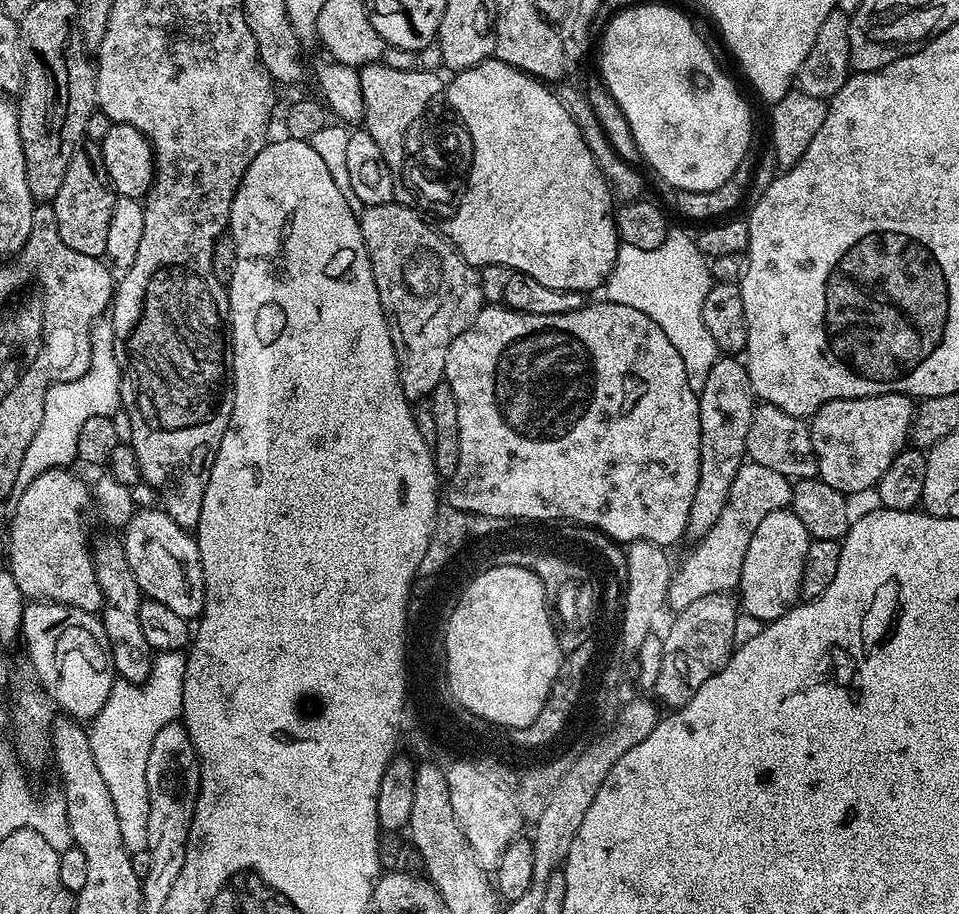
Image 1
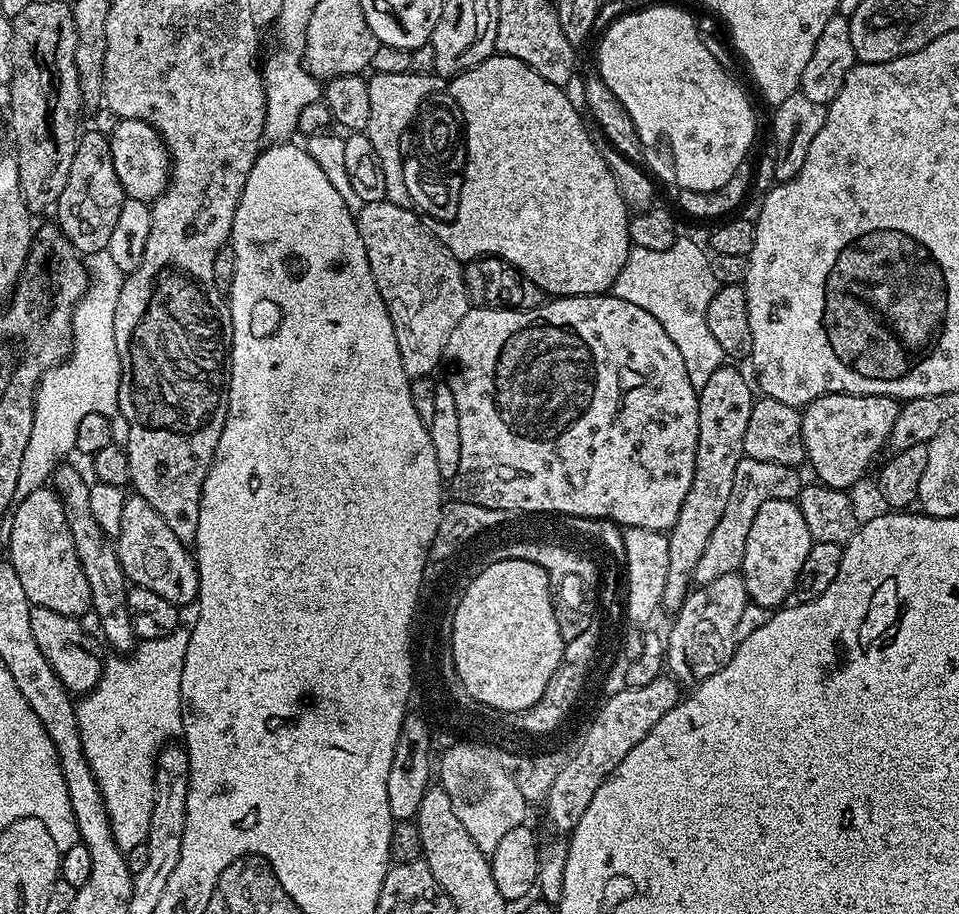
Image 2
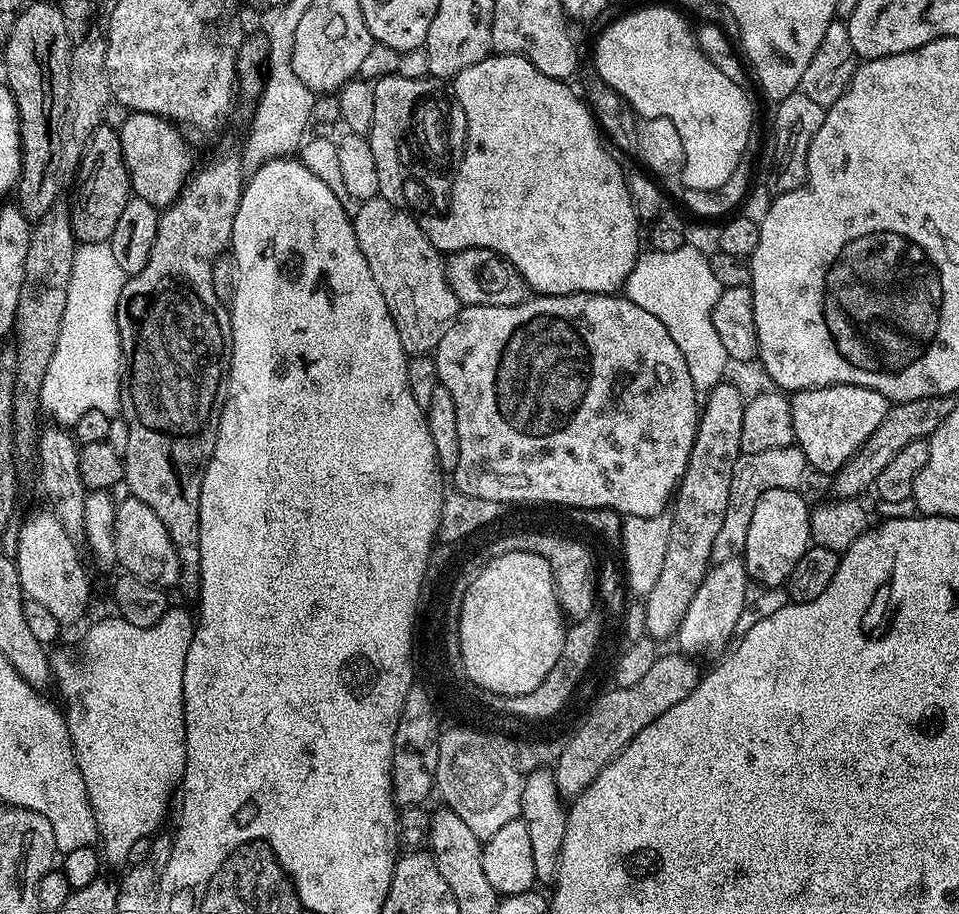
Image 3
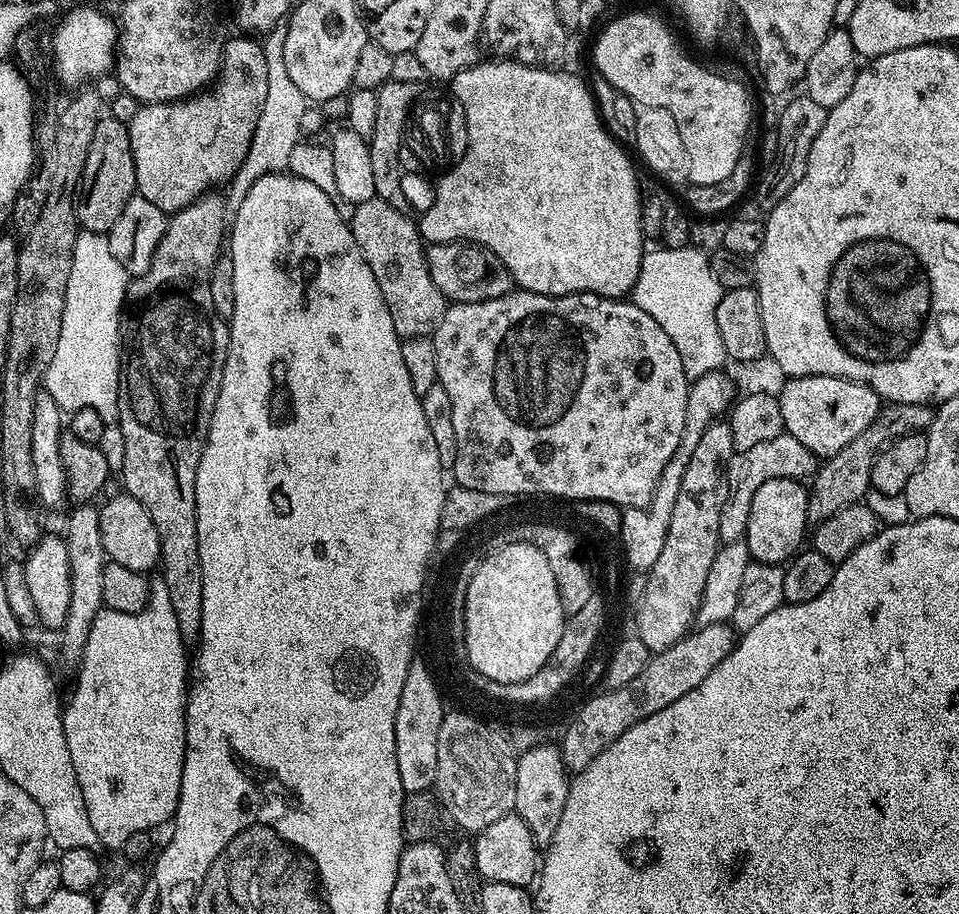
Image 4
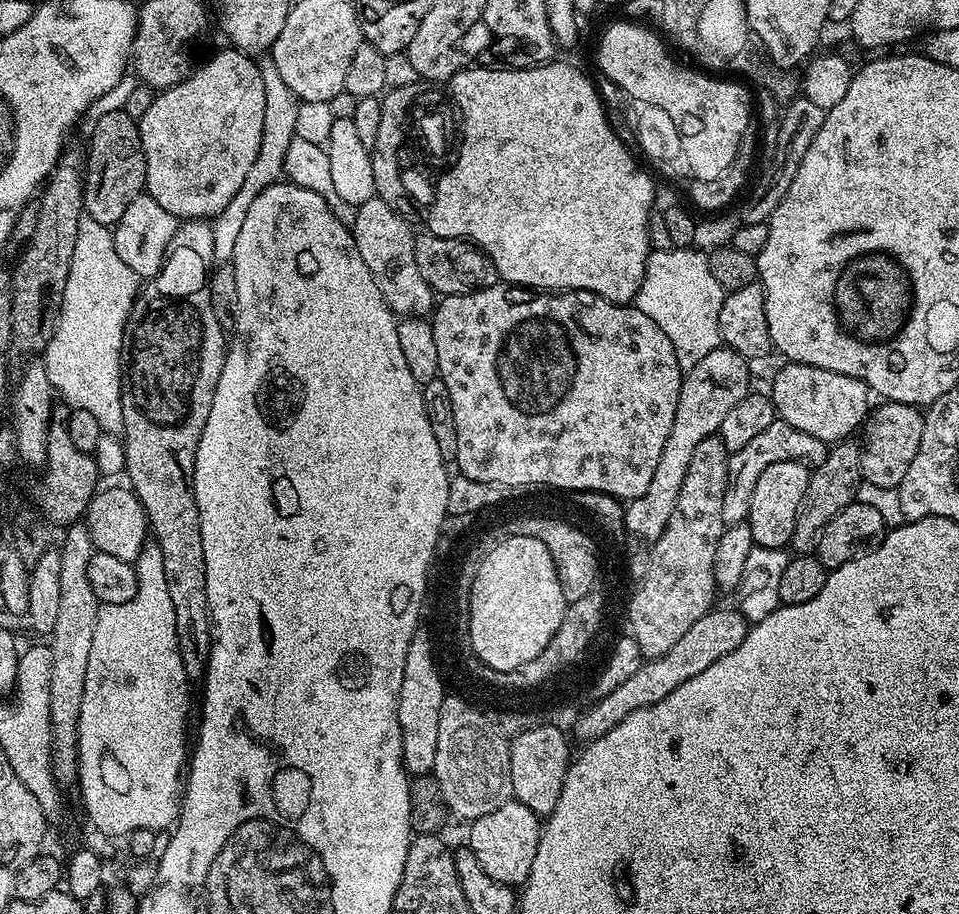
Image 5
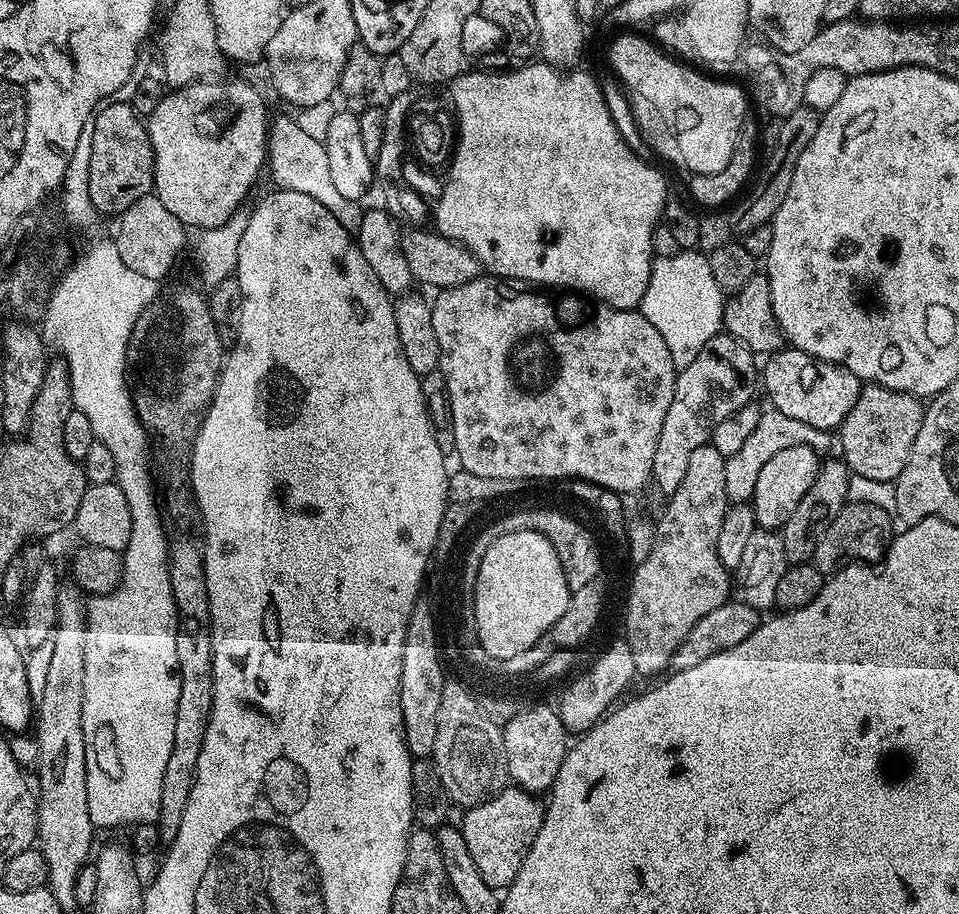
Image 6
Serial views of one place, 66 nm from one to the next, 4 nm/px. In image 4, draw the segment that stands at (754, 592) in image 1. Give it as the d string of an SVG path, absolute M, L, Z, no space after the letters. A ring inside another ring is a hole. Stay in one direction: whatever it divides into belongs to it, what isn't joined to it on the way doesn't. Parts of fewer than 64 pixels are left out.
M770 478L770 482L762 482L762 486L758 486L754 502L750 502L750 518L746 522L743 540L748 544L749 554L755 563L780 566L801 551L803 544L800 543L803 540L805 543L809 528L808 488L799 480Z

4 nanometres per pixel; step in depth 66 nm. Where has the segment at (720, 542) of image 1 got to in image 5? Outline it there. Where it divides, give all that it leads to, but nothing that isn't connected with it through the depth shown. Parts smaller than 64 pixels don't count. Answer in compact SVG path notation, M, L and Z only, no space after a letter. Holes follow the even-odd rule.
M778 418L773 424L766 426L766 430L762 430L762 434L758 434L747 446L742 446L742 450L729 455L726 494L722 494L722 518L725 525L747 521L750 497L754 494L754 485L758 483L762 470L774 466L774 462L790 462L791 460L806 464L809 469L813 469L822 462L826 462L828 449L829 445L823 444L818 438L810 438L810 434L802 434L802 430L790 426L785 420Z

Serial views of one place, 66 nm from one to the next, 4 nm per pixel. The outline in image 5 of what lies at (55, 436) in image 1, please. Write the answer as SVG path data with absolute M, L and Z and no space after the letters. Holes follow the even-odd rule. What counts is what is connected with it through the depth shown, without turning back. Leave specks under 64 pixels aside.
M81 215L78 222L78 238L74 238L74 258L70 258L70 274L66 278L66 290L64 297L60 303L60 317L56 323L54 334L50 338L50 342L44 347L42 359L44 362L44 369L50 378L53 389L58 393L65 405L72 408L81 408L82 410L90 410L90 414L94 414L94 418L98 418L101 429L105 433L119 433L122 425L120 419L122 418L122 410L120 409L120 351L124 345L124 327L128 321L128 315L132 309L132 303L136 300L136 293L142 287L141 277L134 274L134 270L130 270L130 266L126 266L126 262L122 262L122 258L118 258L118 250L114 246L114 238L112 237L112 228L102 222L94 222L94 218L88 215Z

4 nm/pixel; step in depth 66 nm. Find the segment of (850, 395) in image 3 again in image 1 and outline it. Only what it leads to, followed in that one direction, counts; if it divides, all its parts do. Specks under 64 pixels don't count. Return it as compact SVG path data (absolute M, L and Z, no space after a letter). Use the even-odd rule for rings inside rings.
M900 392L826 402L826 406L819 408L810 418L819 479L824 480L826 486L834 486L834 490L845 494L875 489L882 474L890 470L890 462L894 462L896 455L903 452L909 443L913 419L913 397L903 396Z

